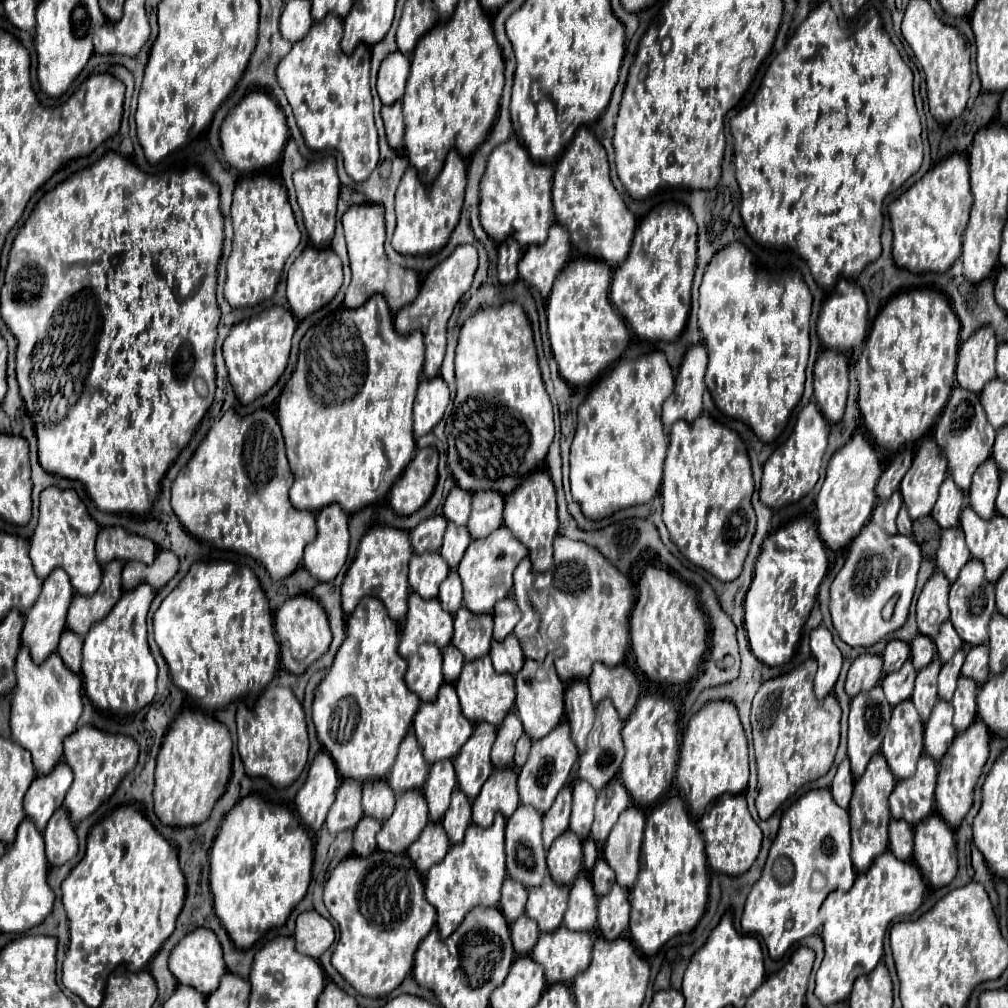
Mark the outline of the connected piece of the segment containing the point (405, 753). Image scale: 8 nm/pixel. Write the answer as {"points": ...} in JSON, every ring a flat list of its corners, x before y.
{"points":[[410,731,404,741,400,743,400,751,396,757,396,763,390,771,388,783,394,789,394,793,406,793,412,789,422,789,424,781,428,777,428,763,422,757,422,749]]}

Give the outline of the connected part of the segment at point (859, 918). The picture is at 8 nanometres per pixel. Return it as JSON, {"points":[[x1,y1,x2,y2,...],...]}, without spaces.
{"points":[[886,851,866,873,856,875,850,891,832,893,824,901,820,913,824,917,822,939,826,953,816,973,814,989,822,1005,832,1005,850,997,854,979,870,973,882,959,884,933,890,921,900,915,914,913,922,905,924,889,926,885,922,881,922,873,918,873,918,867,914,863,900,861,890,851]]}

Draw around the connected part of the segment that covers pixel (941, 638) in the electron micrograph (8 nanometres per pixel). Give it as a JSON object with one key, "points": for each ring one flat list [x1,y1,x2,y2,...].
{"points":[[950,621,942,623,940,627,940,633,938,637,934,639,934,645,936,645,936,651,938,651,938,657,940,657,940,663,944,665,946,661,952,659,952,655,962,647,962,637,956,633,956,629,952,627]]}

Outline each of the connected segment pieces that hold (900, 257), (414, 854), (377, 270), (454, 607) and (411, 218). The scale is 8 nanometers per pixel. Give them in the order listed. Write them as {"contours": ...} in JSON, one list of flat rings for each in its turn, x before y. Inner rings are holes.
{"contours":[[[950,155,946,161,934,165,920,181,914,183,906,193,902,193,890,207,890,221,894,231,892,257,900,269,908,269,912,273,944,273,952,267,952,263,960,257,962,233,968,225,968,215,972,207,972,191,968,183,968,165,962,155]],[[432,823,426,825,426,829,420,833,418,841,414,841,414,845,410,845,408,855,412,859,412,863,416,865,416,869,420,873,426,873,432,865,440,863,446,853,448,853,448,837,446,831,442,829,440,823]],[[372,203,352,205,342,217,342,225,344,225,344,235,346,235,346,243,348,243,348,255,350,255,350,269,352,269,352,281,348,285,344,305,348,309,358,309,374,293,382,293,394,313,398,309,410,305,410,301,414,301,414,297,418,297,420,279,412,269,394,267,390,263,390,259,386,257,382,209,378,209]],[[450,571,446,581,440,585,440,595,438,601,448,613,456,613,462,607,462,581,456,571]],[[450,151,444,163,442,173,434,181,434,185,422,185,418,181,418,175,414,173,414,167,408,167,398,191,396,191,396,231,392,235,392,247,400,255,430,255,434,251,440,251,454,231,460,209,464,201,464,187,466,187,466,163,464,159]]]}

